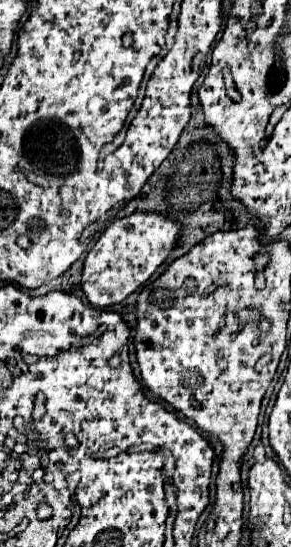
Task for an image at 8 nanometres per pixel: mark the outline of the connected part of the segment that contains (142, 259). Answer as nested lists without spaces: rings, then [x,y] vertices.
[[[133,213],[111,223],[111,227],[97,239],[95,247],[85,259],[81,287],[89,303],[95,307],[109,307],[125,301],[157,271],[157,267],[177,245],[179,237],[181,225],[157,213]]]

